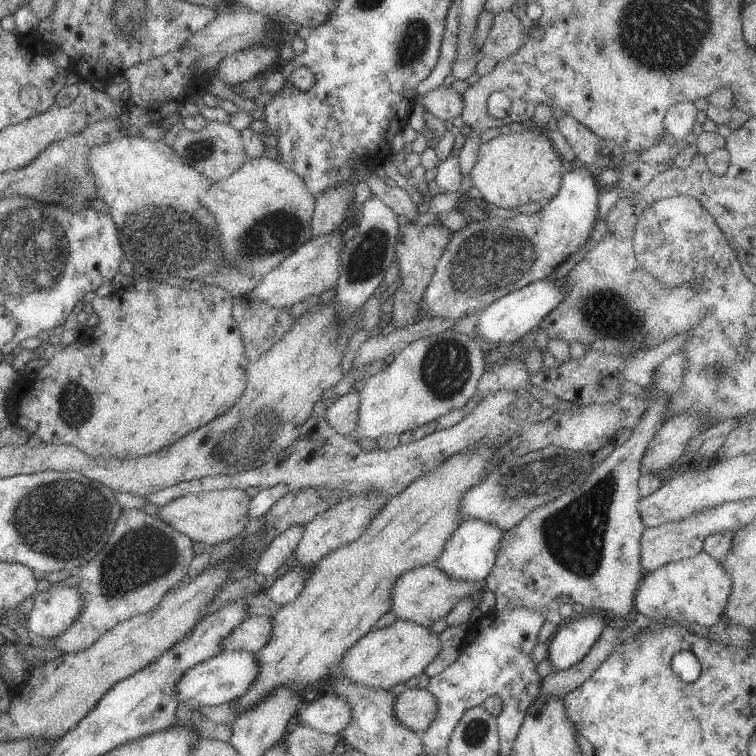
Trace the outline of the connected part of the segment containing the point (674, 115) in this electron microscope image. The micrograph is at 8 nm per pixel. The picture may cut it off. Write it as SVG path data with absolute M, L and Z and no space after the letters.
M686 101L670 106L664 117L665 136L673 136L676 141L683 139L693 132L692 126L698 119L698 109L692 101Z

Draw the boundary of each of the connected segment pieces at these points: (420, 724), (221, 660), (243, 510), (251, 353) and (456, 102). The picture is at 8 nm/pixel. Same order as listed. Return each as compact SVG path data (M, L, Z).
M410 689L400 693L395 702L395 717L411 731L422 734L438 714L438 701L427 689Z
M241 650L222 651L218 656L193 666L183 674L175 689L179 702L183 700L192 709L199 706L216 706L238 700L252 686L259 673L255 653Z
M224 489L207 493L187 494L166 503L157 514L164 522L186 534L193 542L205 542L210 547L238 536L252 516L249 504L252 498L242 489Z
M235 297L233 317L242 335L249 362L262 358L295 325L298 317L290 307L267 305L267 302Z
M440 85L418 97L423 106L443 121L454 119L465 107L463 96L452 87Z

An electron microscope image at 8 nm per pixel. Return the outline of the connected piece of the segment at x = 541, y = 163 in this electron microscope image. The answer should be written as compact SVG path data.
M540 128L499 135L481 143L476 153L477 162L469 174L473 186L482 193L482 199L500 208L517 208L528 202L550 202L558 194L561 175L567 168L550 137Z

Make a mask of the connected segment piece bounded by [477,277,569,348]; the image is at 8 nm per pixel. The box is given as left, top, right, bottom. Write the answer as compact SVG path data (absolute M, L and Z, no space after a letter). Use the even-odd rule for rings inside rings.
M565 277L556 280L539 280L528 286L512 291L510 294L494 301L477 314L478 339L482 345L489 348L492 343L505 344L518 342L526 333L535 331L543 321L564 300L569 293L565 285Z

